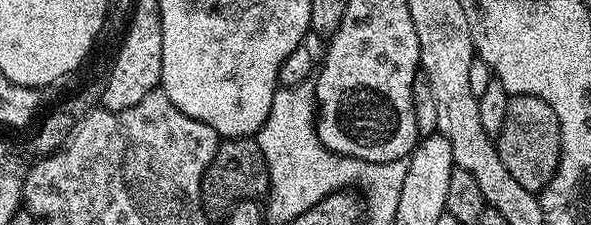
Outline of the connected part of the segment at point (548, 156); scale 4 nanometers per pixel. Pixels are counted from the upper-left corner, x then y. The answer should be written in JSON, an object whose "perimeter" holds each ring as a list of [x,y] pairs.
{"perimeter":[[[529,94],[511,95],[506,104],[506,120],[502,120],[502,132],[495,135],[494,141],[502,164],[506,164],[506,172],[510,172],[510,176],[514,176],[522,188],[539,192],[556,175],[556,166],[560,162],[560,125],[554,108],[550,108],[546,100]]]}

